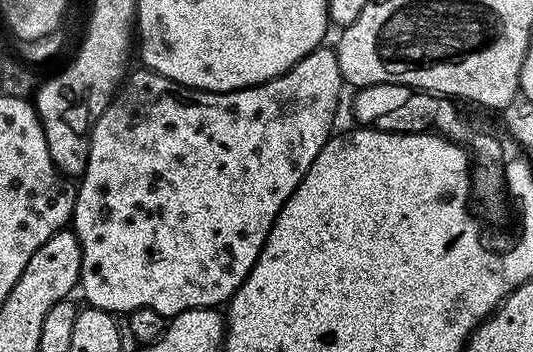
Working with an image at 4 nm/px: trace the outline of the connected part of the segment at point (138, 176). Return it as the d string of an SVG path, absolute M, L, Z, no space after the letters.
M319 46L290 71L270 80L266 84L258 84L254 88L241 88L238 92L202 92L198 88L185 88L183 84L172 82L172 78L164 78L158 72L141 70L110 101L106 112L94 124L90 134L90 153L88 166L80 177L76 188L72 231L80 242L80 293L85 303L92 308L105 312L131 313L137 308L151 308L161 316L178 316L184 310L197 308L218 308L225 305L234 291L248 278L252 266L256 266L256 258L266 245L268 234L288 198L300 186L300 182L308 174L312 162L316 162L316 154L330 141L334 128L334 115L338 112L338 99L342 96L344 81L340 74L340 62L337 51L333 47Z

